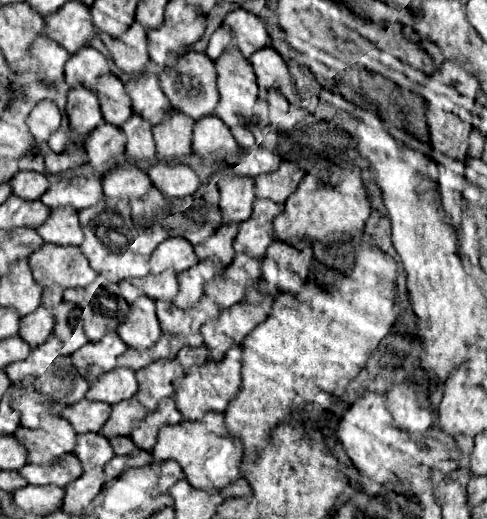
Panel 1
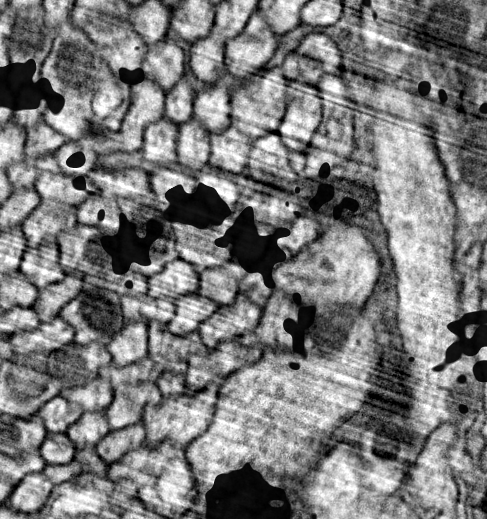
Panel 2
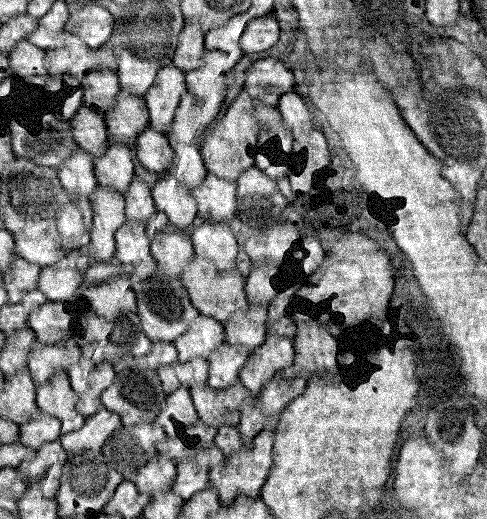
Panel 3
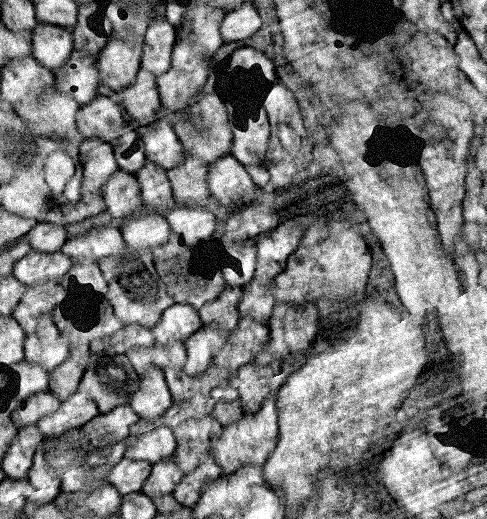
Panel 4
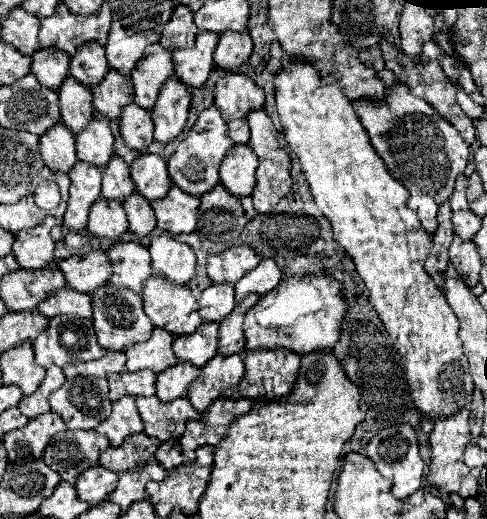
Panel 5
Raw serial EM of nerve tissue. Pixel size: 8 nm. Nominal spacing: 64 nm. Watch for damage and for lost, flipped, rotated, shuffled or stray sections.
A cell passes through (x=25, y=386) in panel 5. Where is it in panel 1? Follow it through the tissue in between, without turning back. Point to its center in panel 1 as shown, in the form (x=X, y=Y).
(x=17, y=288)

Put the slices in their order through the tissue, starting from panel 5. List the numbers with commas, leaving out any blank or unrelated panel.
5, 3, 2, 4, 1

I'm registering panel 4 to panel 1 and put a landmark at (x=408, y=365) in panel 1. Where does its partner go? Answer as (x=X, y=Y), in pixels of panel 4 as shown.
(x=445, y=402)

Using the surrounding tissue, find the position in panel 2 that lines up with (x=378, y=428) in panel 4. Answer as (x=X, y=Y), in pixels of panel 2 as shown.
(x=311, y=441)

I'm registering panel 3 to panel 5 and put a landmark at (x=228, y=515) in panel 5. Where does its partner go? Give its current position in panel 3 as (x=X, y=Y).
(x=291, y=500)

